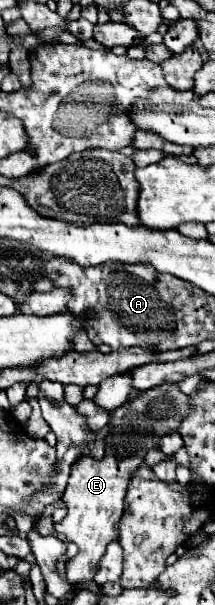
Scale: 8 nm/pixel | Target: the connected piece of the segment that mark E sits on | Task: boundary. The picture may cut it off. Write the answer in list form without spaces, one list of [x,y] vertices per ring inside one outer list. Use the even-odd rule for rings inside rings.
[[[161,384],[139,392],[119,408],[109,412],[109,434],[105,436],[105,458],[79,458],[73,464],[63,502],[67,504],[67,516],[55,524],[59,536],[79,546],[79,554],[67,562],[67,580],[83,582],[93,580],[97,564],[109,542],[119,536],[119,518],[123,514],[125,492],[133,470],[143,462],[149,450],[157,448],[161,438],[181,424],[181,418],[189,414],[189,396],[175,384]],[[155,412],[155,414],[153,414]],[[159,416],[159,418],[155,418]]]

